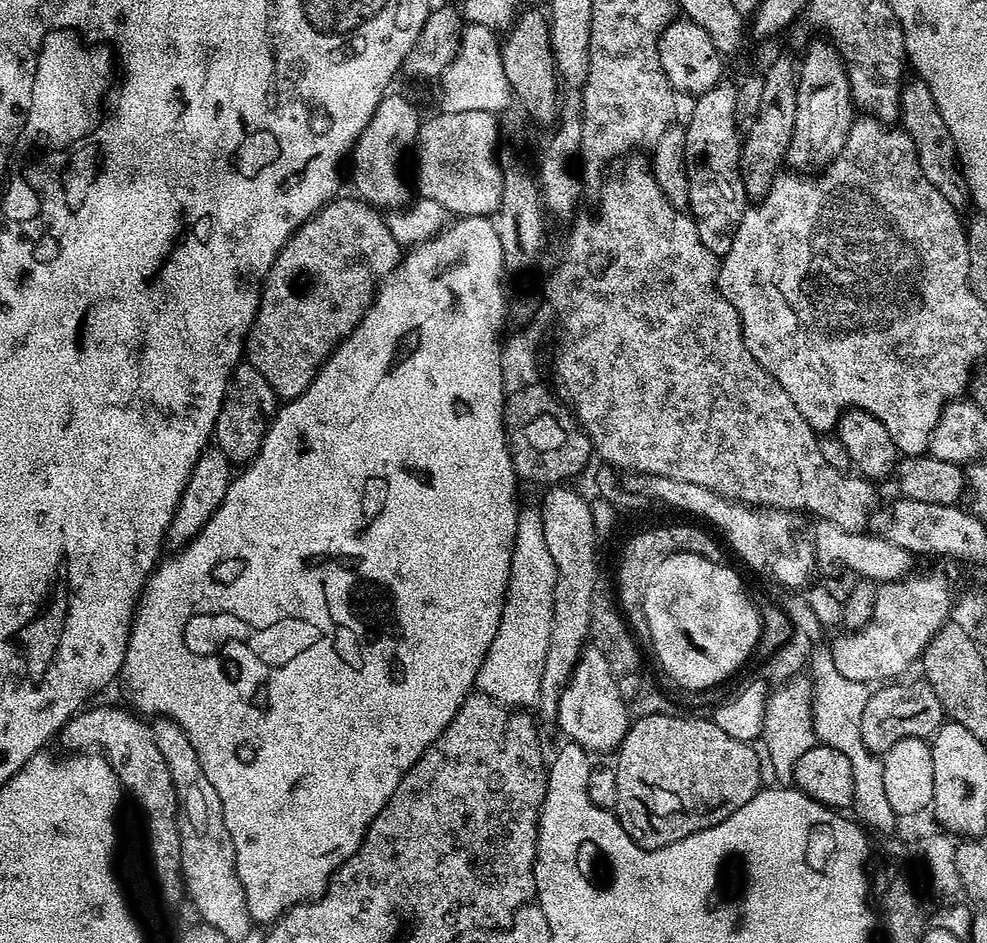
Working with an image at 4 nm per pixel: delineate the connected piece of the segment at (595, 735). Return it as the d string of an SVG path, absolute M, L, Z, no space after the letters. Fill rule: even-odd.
M585 647L576 669L568 679L568 685L562 690L555 721L571 743L585 748L590 754L615 753L624 741L630 723L629 709L618 690L618 682L614 682L610 662L606 662L606 654L602 654L600 648Z

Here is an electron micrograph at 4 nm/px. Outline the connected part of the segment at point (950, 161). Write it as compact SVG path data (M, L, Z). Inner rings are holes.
M919 78L909 79L900 90L900 124L907 135L915 142L915 150L918 154L918 164L922 174L929 179L950 206L957 210L964 210L969 207L970 197L964 174L959 168L959 161L956 158L956 147L938 111L934 96L930 93L929 87ZM912 80L912 81L911 81Z

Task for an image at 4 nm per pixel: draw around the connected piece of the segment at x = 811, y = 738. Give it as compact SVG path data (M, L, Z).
M798 674L780 685L773 693L769 693L765 703L763 730L761 732L768 758L774 770L775 780L779 785L792 784L795 762L813 748L818 742L816 731L813 729L812 690L814 687L811 677Z

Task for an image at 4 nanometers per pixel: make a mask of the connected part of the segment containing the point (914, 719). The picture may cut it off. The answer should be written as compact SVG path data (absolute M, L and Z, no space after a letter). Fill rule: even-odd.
M925 680L910 684L892 682L881 685L869 695L862 710L862 742L872 753L882 756L890 747L908 738L925 739L931 737L945 721L946 713L938 702L936 691Z

